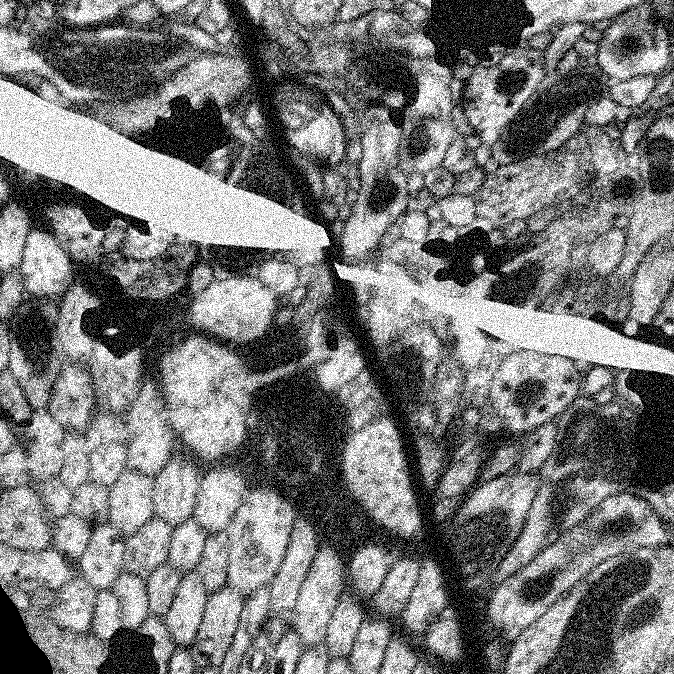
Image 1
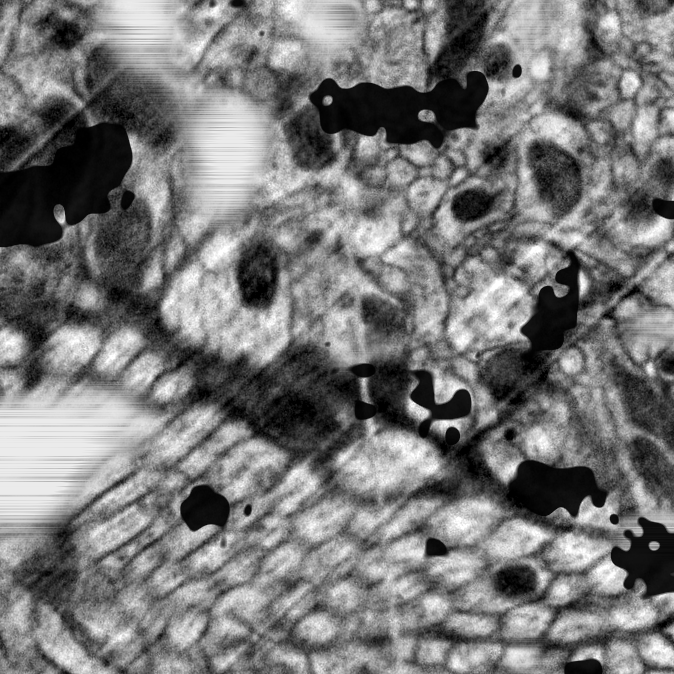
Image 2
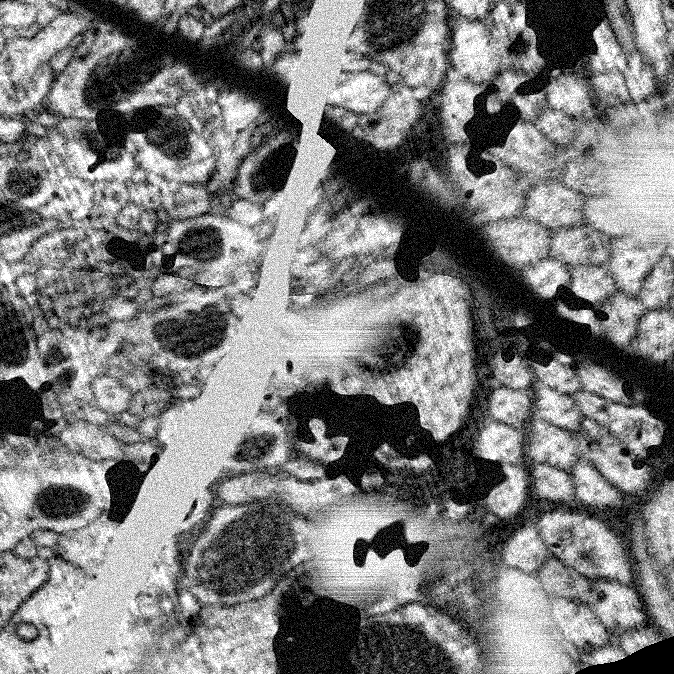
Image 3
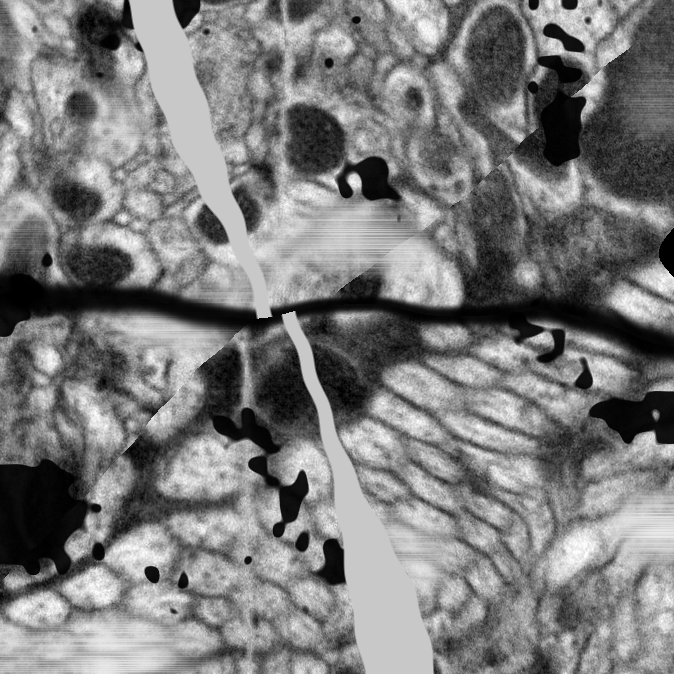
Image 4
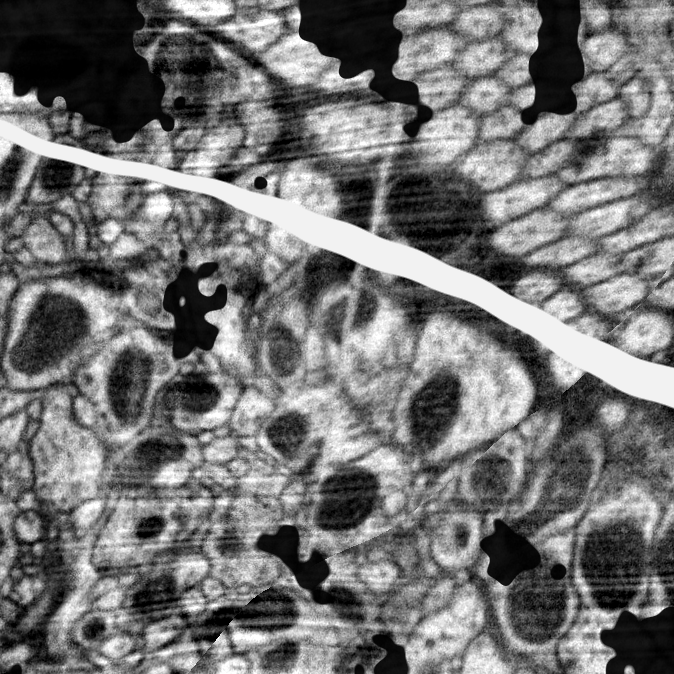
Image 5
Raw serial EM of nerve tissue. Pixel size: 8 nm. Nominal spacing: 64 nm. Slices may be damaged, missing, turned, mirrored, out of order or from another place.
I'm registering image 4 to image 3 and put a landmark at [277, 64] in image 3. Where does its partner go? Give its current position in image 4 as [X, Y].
[66, 392]

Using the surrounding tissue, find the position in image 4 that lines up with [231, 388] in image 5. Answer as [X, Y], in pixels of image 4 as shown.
[147, 274]

